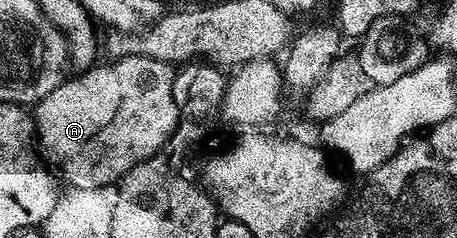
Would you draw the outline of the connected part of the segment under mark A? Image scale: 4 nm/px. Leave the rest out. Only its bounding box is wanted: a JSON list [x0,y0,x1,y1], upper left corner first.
[35,55,179,189]

